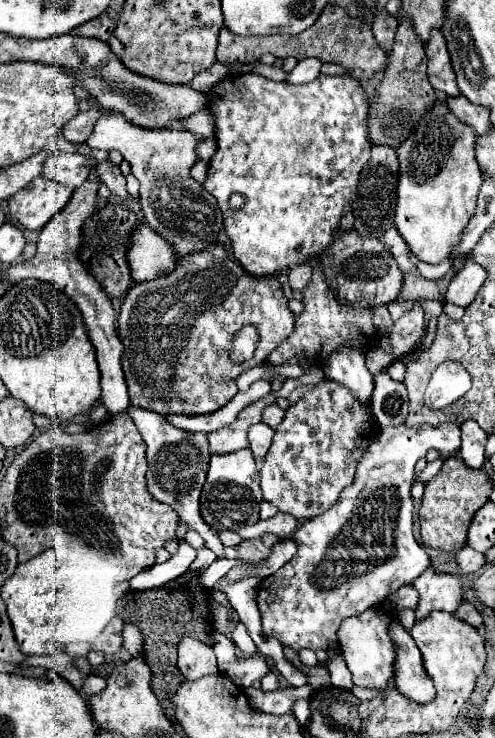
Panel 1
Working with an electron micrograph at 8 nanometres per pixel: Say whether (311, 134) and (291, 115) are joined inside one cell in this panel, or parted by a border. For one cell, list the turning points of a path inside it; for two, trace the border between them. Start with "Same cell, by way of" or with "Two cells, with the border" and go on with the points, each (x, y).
Same cell, by way of (298, 124)

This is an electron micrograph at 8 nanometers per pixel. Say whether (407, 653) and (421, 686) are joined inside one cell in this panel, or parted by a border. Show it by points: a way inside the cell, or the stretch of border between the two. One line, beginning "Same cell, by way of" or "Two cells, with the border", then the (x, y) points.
Same cell, by way of (414, 683)

